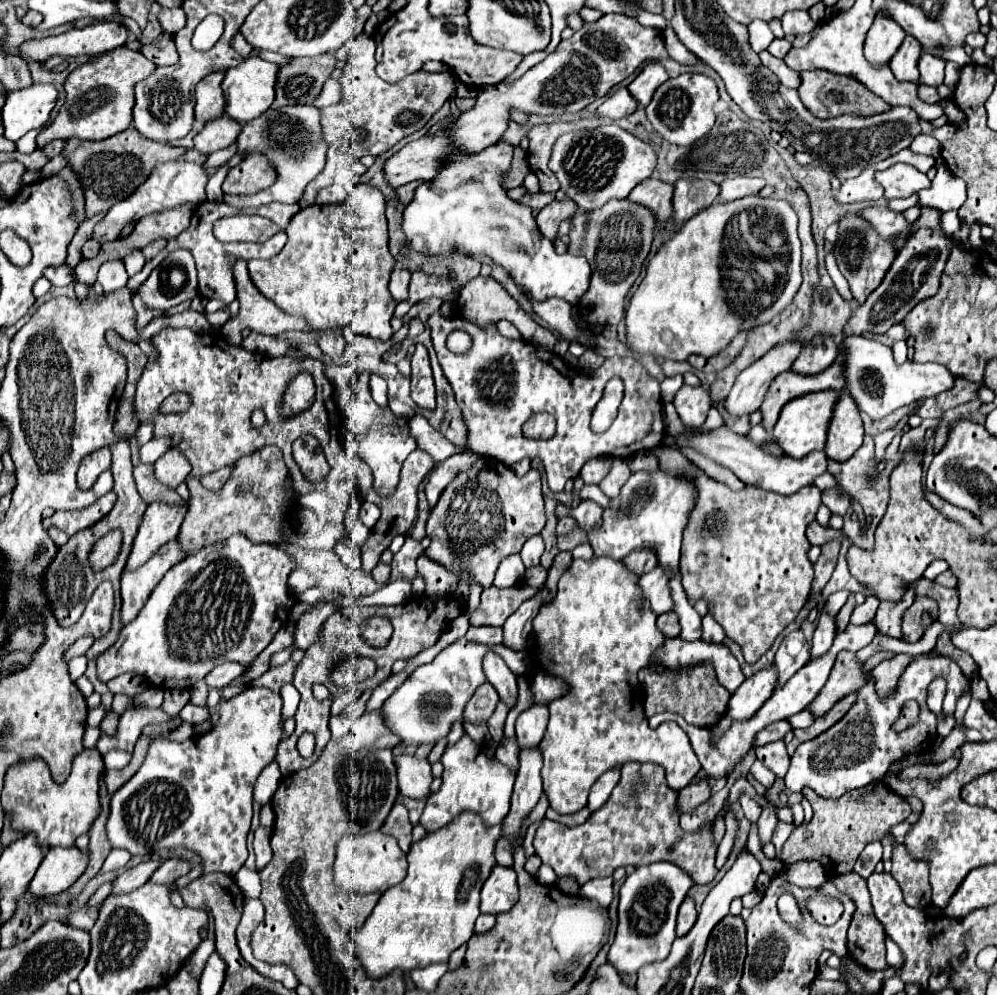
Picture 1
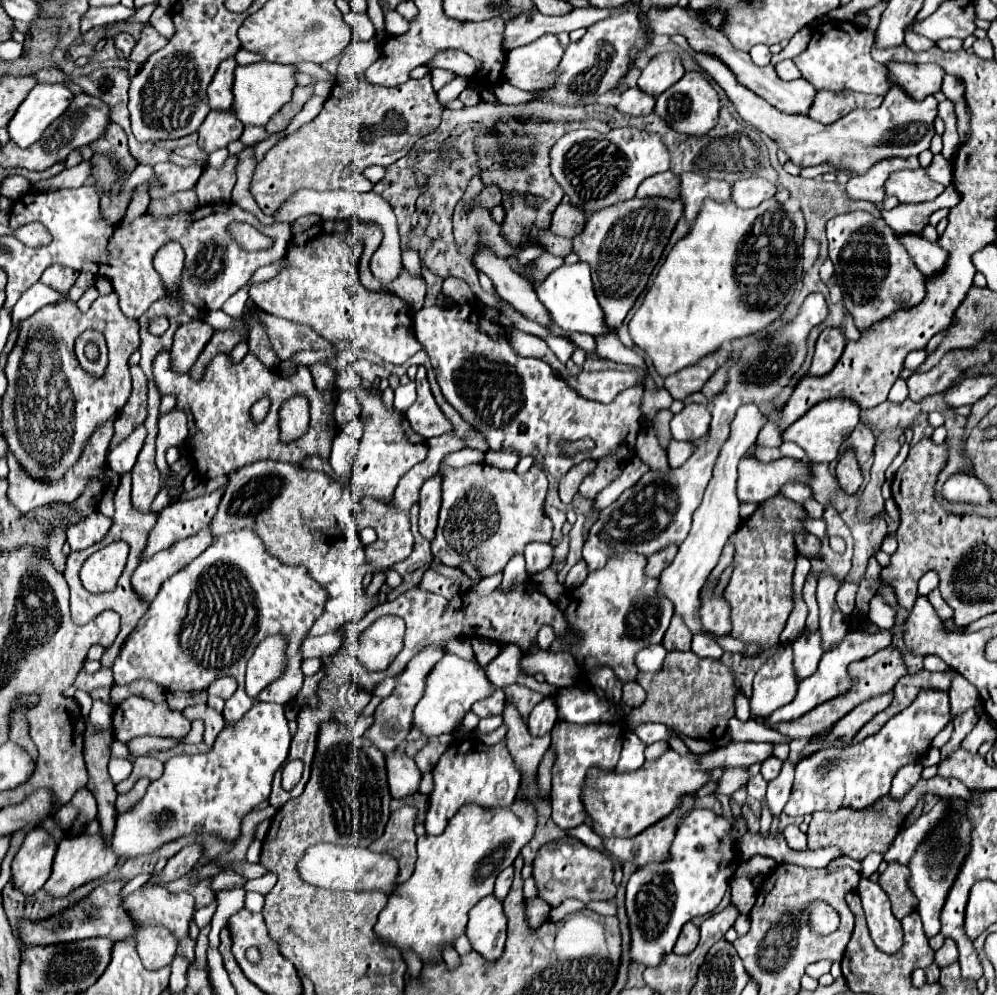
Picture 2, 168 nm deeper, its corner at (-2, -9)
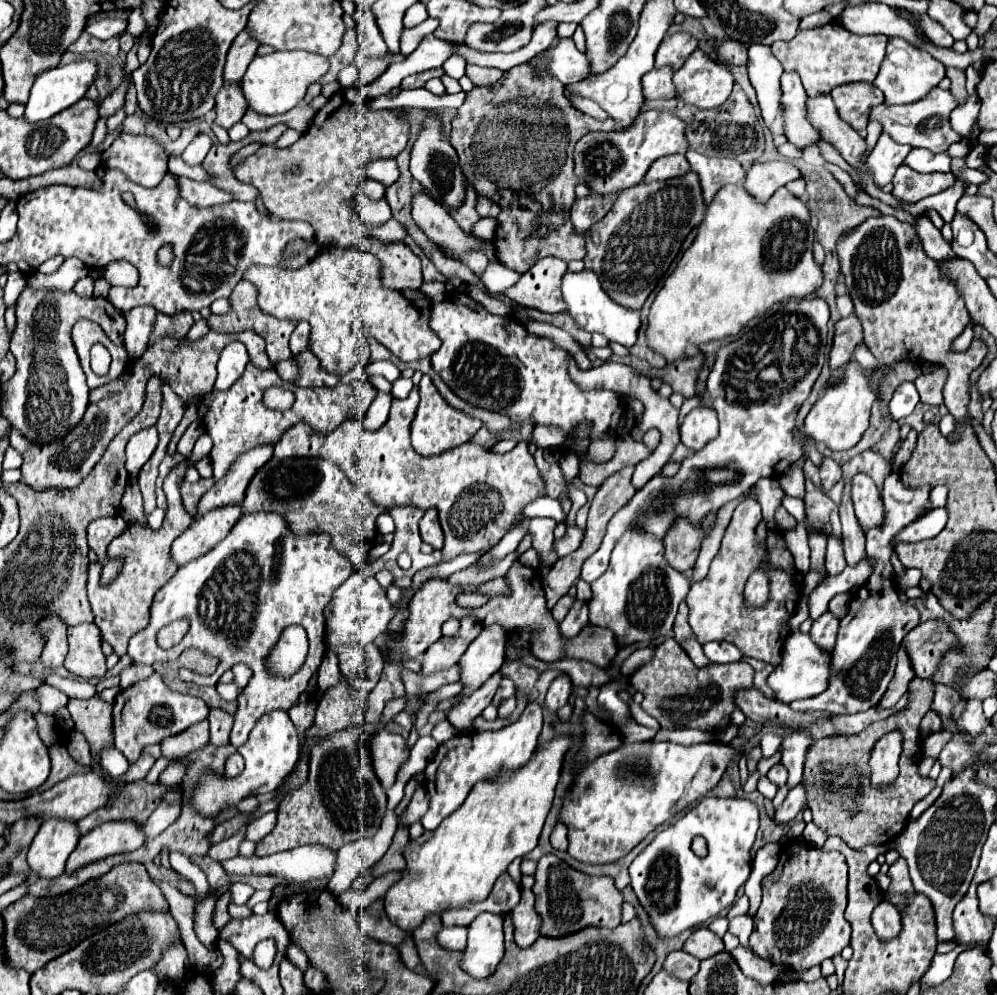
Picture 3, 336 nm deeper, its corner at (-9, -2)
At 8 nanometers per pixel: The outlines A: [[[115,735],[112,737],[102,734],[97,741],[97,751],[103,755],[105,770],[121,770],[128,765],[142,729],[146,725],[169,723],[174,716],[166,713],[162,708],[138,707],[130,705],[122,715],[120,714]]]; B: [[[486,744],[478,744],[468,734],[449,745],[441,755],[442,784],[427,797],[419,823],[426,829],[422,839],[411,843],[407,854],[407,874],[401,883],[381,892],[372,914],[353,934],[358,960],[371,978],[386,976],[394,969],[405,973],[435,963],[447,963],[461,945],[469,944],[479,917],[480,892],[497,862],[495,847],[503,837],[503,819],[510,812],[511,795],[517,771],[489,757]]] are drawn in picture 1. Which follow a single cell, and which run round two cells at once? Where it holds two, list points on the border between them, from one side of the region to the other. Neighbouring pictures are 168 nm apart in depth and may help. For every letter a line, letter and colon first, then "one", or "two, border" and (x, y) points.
A: two, border (130, 754), (122, 748), (111, 748), (103, 756)
B: two, border (502, 822), (500, 821), (488, 826), (474, 812), (463, 810), (446, 824), (427, 832)

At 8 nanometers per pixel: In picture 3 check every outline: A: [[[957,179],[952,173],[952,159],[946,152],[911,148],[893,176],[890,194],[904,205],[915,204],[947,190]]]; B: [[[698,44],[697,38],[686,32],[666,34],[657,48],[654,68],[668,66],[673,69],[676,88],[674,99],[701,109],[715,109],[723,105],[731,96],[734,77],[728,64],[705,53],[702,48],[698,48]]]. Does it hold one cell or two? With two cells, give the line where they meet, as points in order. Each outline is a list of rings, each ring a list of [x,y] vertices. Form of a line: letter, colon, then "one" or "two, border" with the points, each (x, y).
A: two, border (902, 164), (906, 164), (919, 172), (951, 173)
B: two, border (697, 47), (685, 60), (673, 71)

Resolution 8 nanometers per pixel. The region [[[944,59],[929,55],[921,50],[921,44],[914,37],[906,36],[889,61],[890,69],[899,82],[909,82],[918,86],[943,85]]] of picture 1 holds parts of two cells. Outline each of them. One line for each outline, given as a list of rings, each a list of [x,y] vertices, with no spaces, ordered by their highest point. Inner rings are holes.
[[[906,36],[898,50],[889,61],[890,69],[899,82],[909,82],[918,86],[921,77],[918,69],[918,59],[922,55],[921,44],[914,37]]]
[[[922,53],[918,59],[918,69],[922,85],[936,86],[944,83],[944,59],[935,55]]]

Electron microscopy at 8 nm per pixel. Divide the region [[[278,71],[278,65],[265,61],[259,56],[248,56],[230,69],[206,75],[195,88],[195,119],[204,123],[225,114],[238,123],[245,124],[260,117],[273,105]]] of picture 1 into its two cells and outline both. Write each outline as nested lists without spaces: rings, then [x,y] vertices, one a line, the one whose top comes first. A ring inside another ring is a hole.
[[[259,56],[243,58],[241,63],[225,70],[225,77],[221,85],[226,100],[225,115],[235,119],[240,124],[245,124],[268,111],[275,99],[278,71],[278,65],[265,61]]]
[[[225,70],[206,75],[195,88],[195,119],[200,123],[211,121],[225,114],[226,100],[222,90]]]

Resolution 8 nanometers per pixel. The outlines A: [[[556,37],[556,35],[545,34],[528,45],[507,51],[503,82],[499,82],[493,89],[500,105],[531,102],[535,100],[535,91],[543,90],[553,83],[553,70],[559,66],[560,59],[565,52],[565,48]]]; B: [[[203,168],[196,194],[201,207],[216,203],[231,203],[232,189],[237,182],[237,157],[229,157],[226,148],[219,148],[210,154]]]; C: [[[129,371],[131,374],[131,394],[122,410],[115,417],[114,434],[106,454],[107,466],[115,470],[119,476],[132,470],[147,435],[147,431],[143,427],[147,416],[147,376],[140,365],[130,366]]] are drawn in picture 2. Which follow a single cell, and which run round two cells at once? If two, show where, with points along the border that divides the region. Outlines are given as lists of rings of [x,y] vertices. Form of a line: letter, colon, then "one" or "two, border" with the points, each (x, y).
A: two, border (503, 81), (507, 81), (522, 90), (528, 90), (533, 94)
B: two, border (229, 157), (220, 169), (213, 167), (209, 163), (207, 164)
C: two, border (142, 426), (137, 426), (121, 441), (109, 447)

